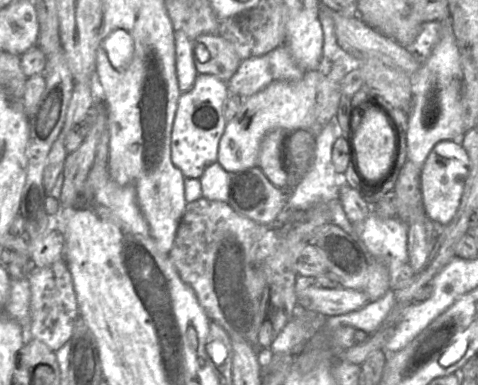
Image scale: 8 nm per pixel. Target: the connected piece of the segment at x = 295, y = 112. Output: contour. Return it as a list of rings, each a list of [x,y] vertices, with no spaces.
[[[306,71],[298,81],[275,81],[254,95],[243,98],[239,111],[227,122],[220,139],[217,162],[229,173],[256,167],[258,166],[261,141],[268,132],[274,129],[283,129],[289,131],[290,135],[296,130],[311,129],[315,121],[317,94],[324,77],[324,71]]]

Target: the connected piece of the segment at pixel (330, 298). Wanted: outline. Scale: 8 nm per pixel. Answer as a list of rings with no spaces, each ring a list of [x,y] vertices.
[[[299,275],[295,292],[299,307],[324,316],[348,314],[370,302],[364,290],[322,288],[315,283],[315,278]]]

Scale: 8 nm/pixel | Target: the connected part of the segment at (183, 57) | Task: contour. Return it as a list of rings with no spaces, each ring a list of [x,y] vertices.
[[[174,31],[176,73],[180,90],[184,93],[192,88],[198,75],[193,55],[193,41],[183,32]]]

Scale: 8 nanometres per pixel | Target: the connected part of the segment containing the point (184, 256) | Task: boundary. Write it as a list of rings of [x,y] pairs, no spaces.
[[[201,197],[186,205],[169,257],[181,279],[195,292],[211,322],[221,326],[231,340],[246,342],[257,348],[262,324],[261,298],[266,279],[255,271],[255,252],[259,240],[271,225],[263,225],[235,212],[226,202]]]

